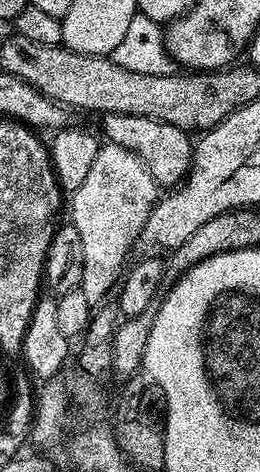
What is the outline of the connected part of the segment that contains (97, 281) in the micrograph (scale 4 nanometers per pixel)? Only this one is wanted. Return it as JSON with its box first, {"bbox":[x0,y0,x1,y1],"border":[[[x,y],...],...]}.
{"bbox":[70,144,158,308],"border":[[[104,144],[101,145],[98,156],[94,156],[94,165],[90,167],[86,180],[82,180],[82,184],[77,190],[71,191],[70,198],[72,198],[70,225],[78,228],[78,236],[82,239],[82,256],[84,257],[80,290],[86,292],[86,300],[90,300],[90,304],[94,308],[100,308],[107,303],[104,301],[107,300],[108,293],[111,290],[113,293],[117,289],[118,283],[125,273],[124,261],[127,260],[132,246],[134,250],[137,245],[142,228],[146,224],[153,206],[158,201],[158,187],[146,168],[146,164],[137,154],[121,146]]]}

